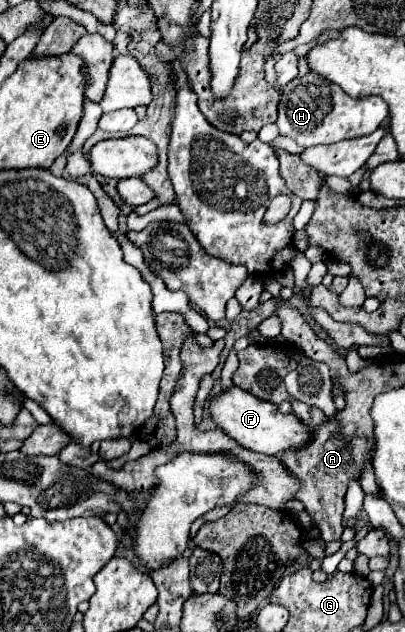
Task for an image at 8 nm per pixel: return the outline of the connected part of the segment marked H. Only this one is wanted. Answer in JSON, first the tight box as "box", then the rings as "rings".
{"box":[278,73,388,147],"rings":[[[308,73],[292,79],[282,87],[278,105],[278,129],[280,135],[294,139],[302,147],[330,145],[342,139],[354,139],[370,135],[388,117],[388,105],[380,97],[352,99],[342,91],[340,85],[326,81],[322,75]]]}

